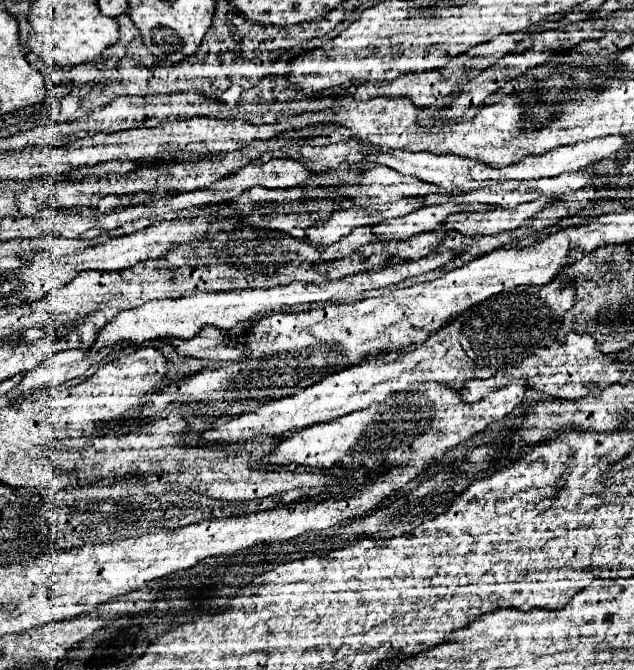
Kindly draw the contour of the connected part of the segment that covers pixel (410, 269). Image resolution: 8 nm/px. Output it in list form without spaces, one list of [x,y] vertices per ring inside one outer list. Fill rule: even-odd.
[[[450,250],[432,252],[432,254],[428,254],[420,260],[402,261],[385,268],[387,270],[385,276],[384,274],[378,275],[379,272],[372,270],[355,274],[355,278],[345,277],[338,282],[324,282],[322,284],[294,282],[267,289],[248,288],[248,290],[214,292],[214,294],[198,292],[198,294],[192,294],[192,296],[186,296],[186,298],[176,298],[176,300],[152,300],[152,302],[146,302],[140,308],[124,310],[112,322],[108,322],[108,324],[118,324],[116,330],[114,328],[102,328],[96,342],[88,348],[86,356],[96,356],[102,348],[120,346],[120,344],[140,346],[140,344],[156,340],[156,338],[194,338],[208,324],[222,328],[222,330],[232,330],[236,324],[250,324],[252,320],[256,320],[256,316],[260,318],[272,311],[280,311],[282,307],[293,307],[312,302],[342,302],[342,300],[347,301],[347,303],[354,303],[358,300],[374,297],[376,296],[376,289],[398,282],[397,288],[406,288],[416,283],[435,280],[444,274],[442,266],[450,264],[454,260],[454,256],[456,254],[450,252]],[[434,268],[440,269],[434,270]],[[422,272],[428,273],[422,274]]]

